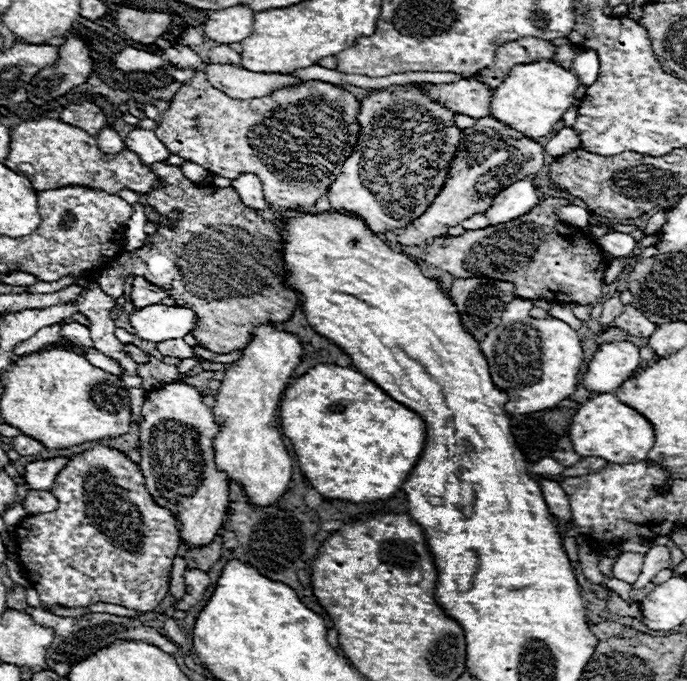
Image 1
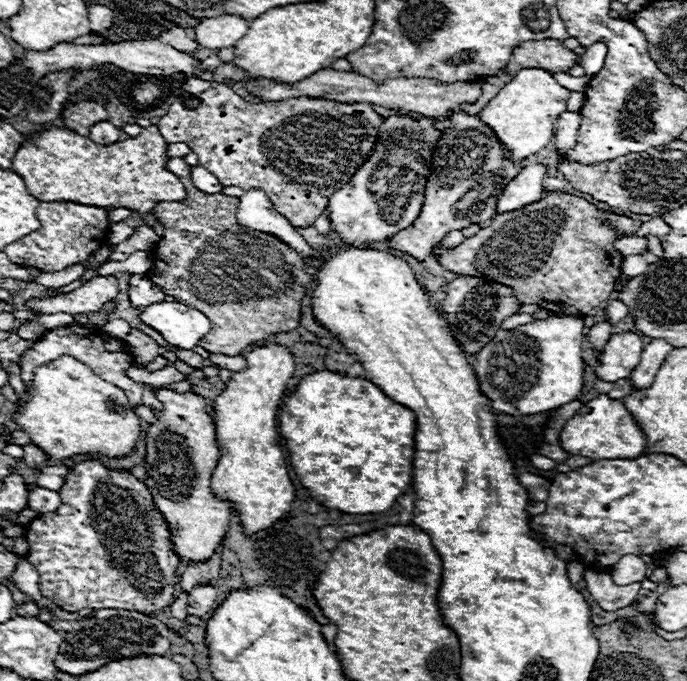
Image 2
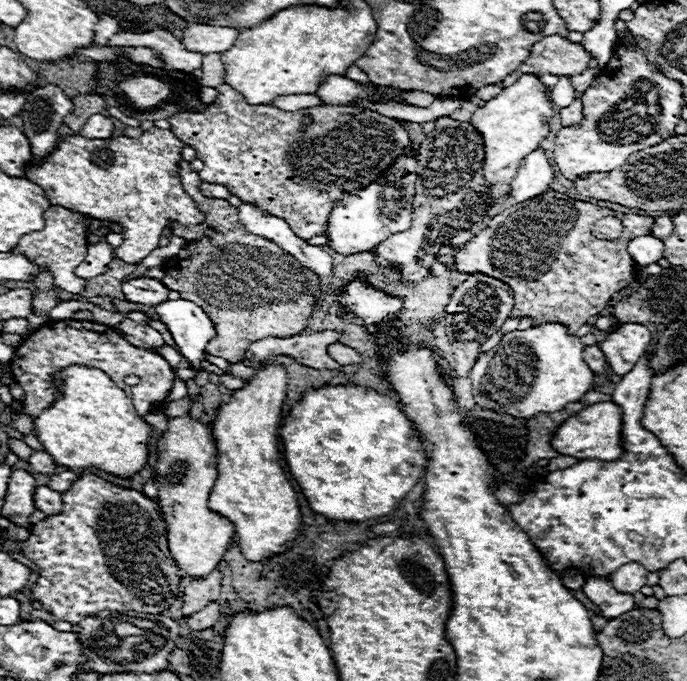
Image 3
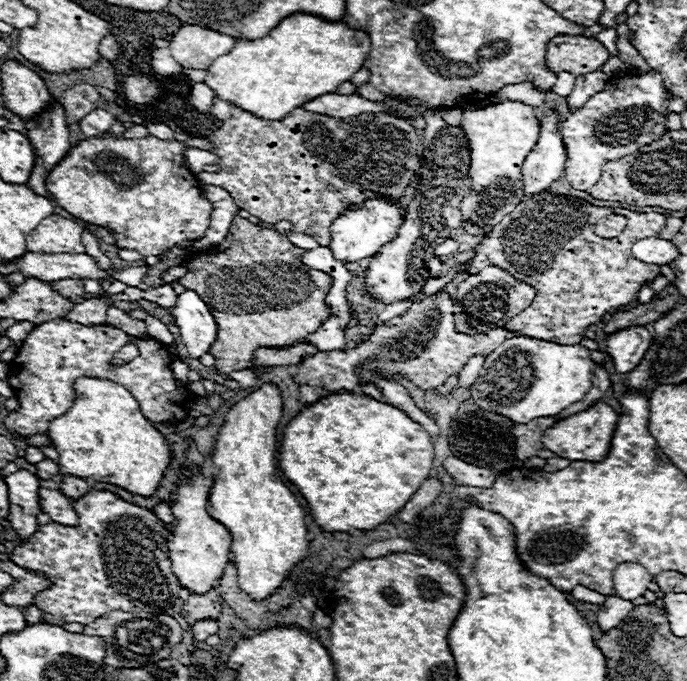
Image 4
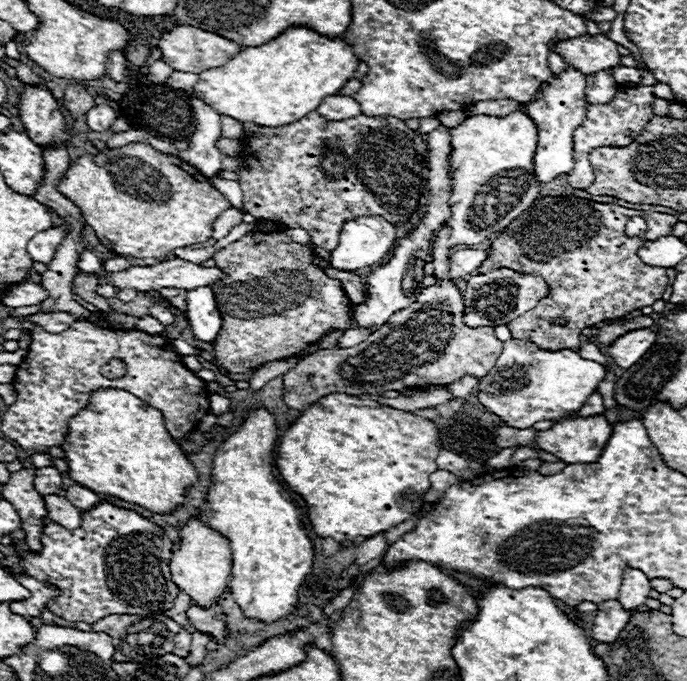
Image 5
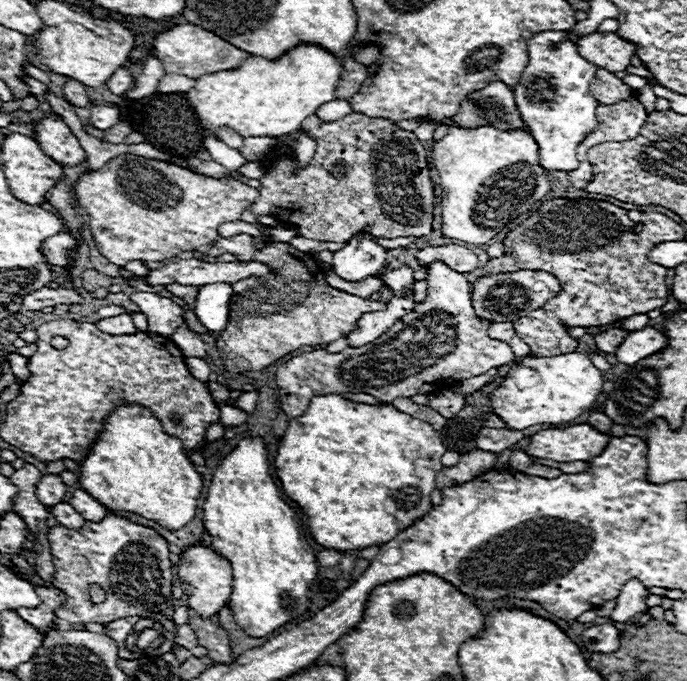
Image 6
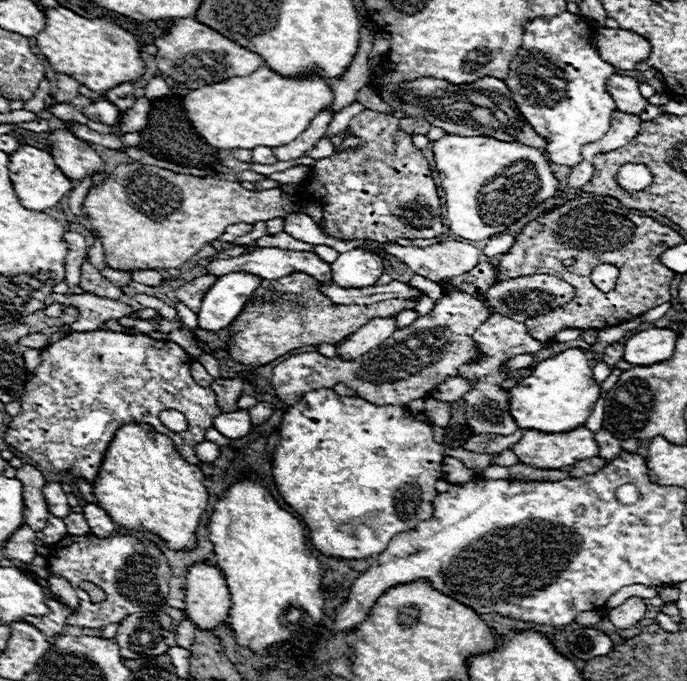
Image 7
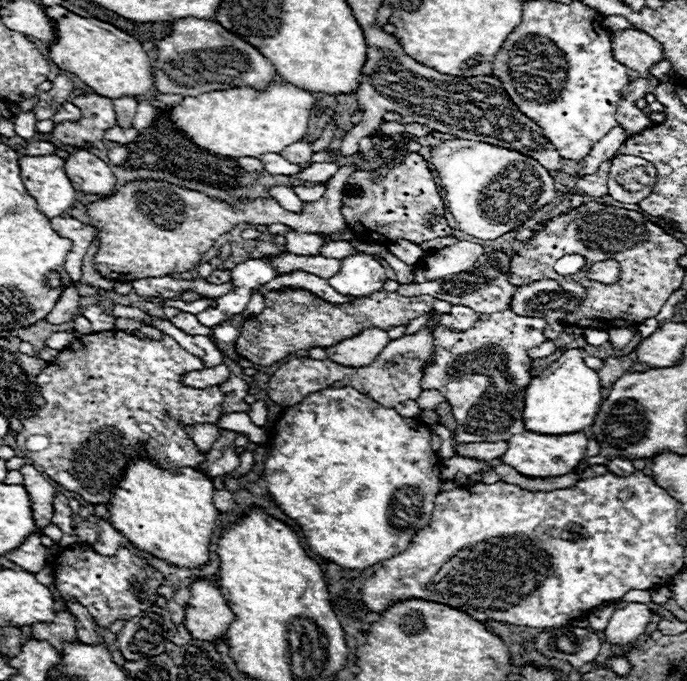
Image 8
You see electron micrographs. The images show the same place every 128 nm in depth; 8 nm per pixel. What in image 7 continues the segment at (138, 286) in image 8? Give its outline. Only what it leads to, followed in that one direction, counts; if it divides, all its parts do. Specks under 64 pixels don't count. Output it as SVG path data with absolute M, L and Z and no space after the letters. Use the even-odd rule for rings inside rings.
M132 270L130 276L134 282L146 284L146 286L160 286L160 282L164 280L156 270Z

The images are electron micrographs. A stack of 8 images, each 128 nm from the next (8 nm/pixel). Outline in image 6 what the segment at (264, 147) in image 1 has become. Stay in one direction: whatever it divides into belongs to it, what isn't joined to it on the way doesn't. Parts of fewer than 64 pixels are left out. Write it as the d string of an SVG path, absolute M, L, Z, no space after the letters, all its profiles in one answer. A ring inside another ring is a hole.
M356 112L336 122L324 122L312 114L302 122L300 128L318 138L314 158L306 164L306 168L296 168L294 152L270 152L264 160L266 174L260 178L260 196L250 206L252 214L272 216L272 210L280 210L278 216L300 228L300 236L324 242L346 242L356 230L364 230L368 224L376 238L420 238L432 232L434 188L428 174L428 152L414 132L398 128L392 120L368 118Z

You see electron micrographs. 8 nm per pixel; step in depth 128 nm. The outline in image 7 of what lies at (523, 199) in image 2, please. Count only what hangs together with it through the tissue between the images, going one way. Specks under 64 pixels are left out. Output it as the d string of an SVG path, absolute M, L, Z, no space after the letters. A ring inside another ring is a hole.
M564 12L560 18L550 18L550 20L534 20L526 24L526 34L522 38L522 48L518 56L512 60L510 74L506 78L506 86L512 90L514 102L524 114L526 122L536 130L546 140L546 150L544 156L548 158L550 164L558 166L578 166L582 160L580 150L584 144L594 142L602 138L610 126L610 114L616 108L614 100L610 94L604 90L604 82L608 74L616 74L616 68L612 68L608 62L604 62L596 48L592 46L592 34L596 34L596 28L582 16Z

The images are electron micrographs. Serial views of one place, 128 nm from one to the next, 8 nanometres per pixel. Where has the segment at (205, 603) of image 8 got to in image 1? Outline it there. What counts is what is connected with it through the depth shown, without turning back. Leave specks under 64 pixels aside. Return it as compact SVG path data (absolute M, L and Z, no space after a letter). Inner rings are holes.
M166 384L162 388L146 392L142 404L142 422L140 422L140 470L148 492L156 504L172 510L180 522L180 538L190 546L206 546L222 528L228 512L228 476L216 468L214 462L214 438L218 434L218 424L214 422L212 408L204 404L202 396L194 386L188 384Z

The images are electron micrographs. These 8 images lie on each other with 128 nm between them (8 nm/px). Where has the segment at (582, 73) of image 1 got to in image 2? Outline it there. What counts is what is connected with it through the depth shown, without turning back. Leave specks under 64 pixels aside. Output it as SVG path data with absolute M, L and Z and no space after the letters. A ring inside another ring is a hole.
M598 42L598 44L594 44L594 46L588 46L586 48L586 52L580 56L580 66L584 68L584 72L586 72L586 76L594 76L594 74L598 74L600 70L602 70L602 66L604 66L604 58L606 58L606 52L608 52L608 48L602 44L602 42Z

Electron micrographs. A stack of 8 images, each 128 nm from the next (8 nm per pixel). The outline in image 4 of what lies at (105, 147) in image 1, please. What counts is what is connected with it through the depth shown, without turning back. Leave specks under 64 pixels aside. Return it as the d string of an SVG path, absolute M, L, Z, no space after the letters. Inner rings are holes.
M102 108L92 110L86 118L80 120L80 130L90 138L90 136L102 136L110 130L110 126L114 124L114 116L108 114Z

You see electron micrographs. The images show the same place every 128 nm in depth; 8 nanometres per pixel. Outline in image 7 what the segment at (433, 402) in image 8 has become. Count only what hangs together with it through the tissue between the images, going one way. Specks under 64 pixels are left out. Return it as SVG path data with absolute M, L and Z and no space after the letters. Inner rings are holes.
M454 376L454 378L448 378L446 382L442 382L440 386L436 386L436 390L432 390L432 394L428 394L428 396L444 400L444 402L458 402L464 398L464 394L468 390L472 390L470 382L466 378Z

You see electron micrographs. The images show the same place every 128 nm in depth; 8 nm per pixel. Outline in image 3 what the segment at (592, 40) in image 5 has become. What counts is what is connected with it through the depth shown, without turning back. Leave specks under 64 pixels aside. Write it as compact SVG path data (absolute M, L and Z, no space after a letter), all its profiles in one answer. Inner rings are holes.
M548 36L536 42L530 50L530 56L520 64L518 70L508 74L500 86L508 88L520 78L520 74L556 74L556 76L574 76L588 68L592 56L584 50L582 44L572 44L562 36Z

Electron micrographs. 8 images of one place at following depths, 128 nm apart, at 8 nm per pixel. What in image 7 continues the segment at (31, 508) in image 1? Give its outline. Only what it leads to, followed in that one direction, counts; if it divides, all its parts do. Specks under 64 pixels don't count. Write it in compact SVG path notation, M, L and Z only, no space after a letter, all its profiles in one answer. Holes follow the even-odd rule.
M70 512L64 518L64 524L66 524L70 534L88 534L90 532L90 526L88 526L86 518L82 514L78 514L78 512Z

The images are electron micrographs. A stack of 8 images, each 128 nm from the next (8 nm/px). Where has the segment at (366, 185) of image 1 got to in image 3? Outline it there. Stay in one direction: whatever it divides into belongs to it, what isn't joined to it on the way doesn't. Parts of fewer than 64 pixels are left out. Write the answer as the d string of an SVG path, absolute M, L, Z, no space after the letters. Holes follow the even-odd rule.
M406 146L394 164L368 186L344 194L332 208L328 218L328 246L338 254L354 254L374 250L388 236L404 232L412 224L414 214L414 194L416 194L416 148Z

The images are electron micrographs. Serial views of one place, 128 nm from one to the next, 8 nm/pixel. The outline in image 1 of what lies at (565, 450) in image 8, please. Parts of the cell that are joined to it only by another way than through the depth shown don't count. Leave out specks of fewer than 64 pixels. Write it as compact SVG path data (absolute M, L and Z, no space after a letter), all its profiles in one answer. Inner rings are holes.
M598 394L578 408L570 424L570 440L580 456L600 456L612 464L634 464L648 458L654 446L652 424L614 394Z

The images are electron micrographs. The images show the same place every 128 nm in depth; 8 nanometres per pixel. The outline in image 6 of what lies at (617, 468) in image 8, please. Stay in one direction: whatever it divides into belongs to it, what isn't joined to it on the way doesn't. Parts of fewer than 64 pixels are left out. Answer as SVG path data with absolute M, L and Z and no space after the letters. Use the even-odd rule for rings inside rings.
M592 410L588 416L588 424L598 428L600 432L610 432L610 426L612 426L612 422L608 420L608 416L602 410Z

